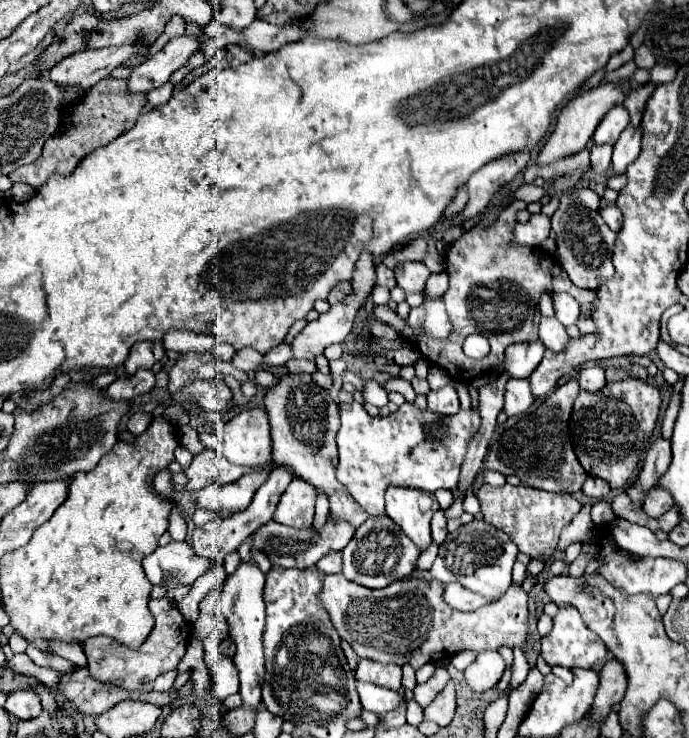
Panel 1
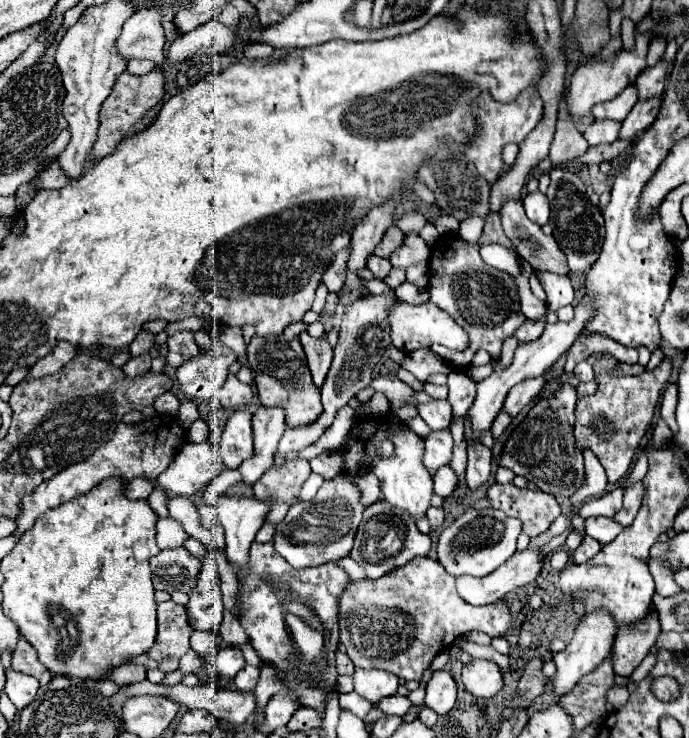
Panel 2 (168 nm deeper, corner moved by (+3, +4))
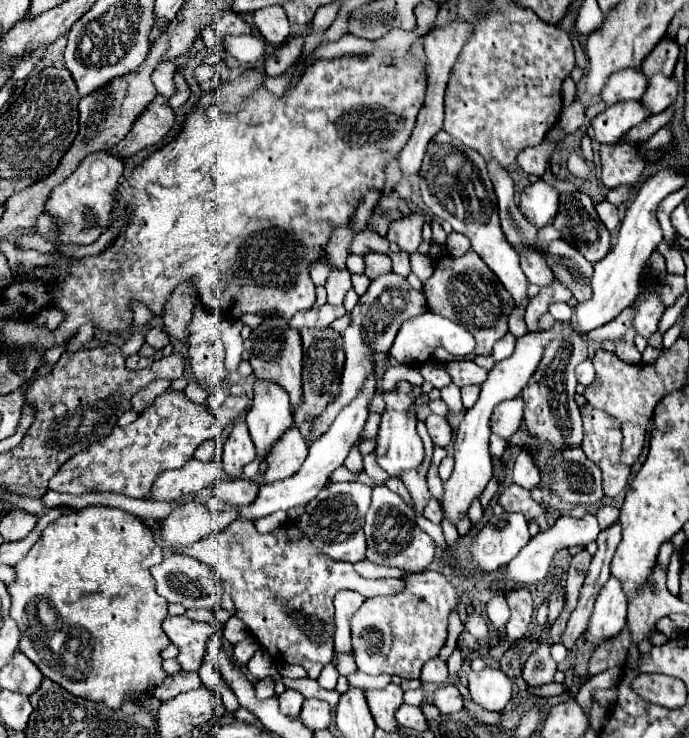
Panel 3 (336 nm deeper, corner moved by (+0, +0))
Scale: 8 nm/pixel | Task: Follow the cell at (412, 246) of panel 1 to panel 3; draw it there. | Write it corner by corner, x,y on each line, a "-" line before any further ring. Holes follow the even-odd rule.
361,230
357,232
357,236
353,238
351,246
349,246
351,252
355,254
365,254
365,252
381,252
381,254
389,254
389,242
385,238
381,238
379,234
375,234
373,230

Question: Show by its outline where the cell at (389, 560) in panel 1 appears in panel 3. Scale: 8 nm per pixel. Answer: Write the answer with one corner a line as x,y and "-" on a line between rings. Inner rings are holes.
387,486
373,488
373,500
365,514
365,536
367,536
367,560
383,566
397,566
409,572
423,572
435,554
435,544
427,532
415,522
415,512
409,508
399,494

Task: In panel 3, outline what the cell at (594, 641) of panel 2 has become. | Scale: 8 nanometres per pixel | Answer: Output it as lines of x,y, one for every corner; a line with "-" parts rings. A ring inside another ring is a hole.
611,576
607,584
601,588
595,610
585,632
585,640
593,646
601,644
605,638
617,636
627,620
627,594
623,592
621,582

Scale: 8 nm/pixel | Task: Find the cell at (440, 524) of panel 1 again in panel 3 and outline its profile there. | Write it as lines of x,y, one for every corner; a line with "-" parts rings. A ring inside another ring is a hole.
431,496
431,500
427,502
427,506
425,506
425,510
423,510
423,516
427,518
427,520
431,520
431,522
441,522
441,508
439,508
439,502

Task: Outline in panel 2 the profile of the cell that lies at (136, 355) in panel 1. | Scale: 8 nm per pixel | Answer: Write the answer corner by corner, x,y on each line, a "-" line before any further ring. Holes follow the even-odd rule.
142,330
138,336
136,336
136,340
130,344
130,356
140,356
140,354
144,354
144,352
148,352
150,348
152,348
152,344
154,344
154,334
150,334
148,330

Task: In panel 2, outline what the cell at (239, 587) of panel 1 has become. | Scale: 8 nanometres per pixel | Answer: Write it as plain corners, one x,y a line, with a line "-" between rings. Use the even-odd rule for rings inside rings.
222,496
218,500
218,514
220,514
220,520
222,520
222,526
226,530
226,558
228,558
228,564
232,566
232,570
236,572
238,576
238,592
236,592
236,602
230,610
232,618
236,618
238,622
242,620
244,616
244,596
242,596
242,578
244,578
244,572
248,568
248,550
250,550
250,544
254,542
254,536
256,532
262,528
262,522
266,518
270,510
270,504
268,502
262,502
258,498
238,498
238,496

